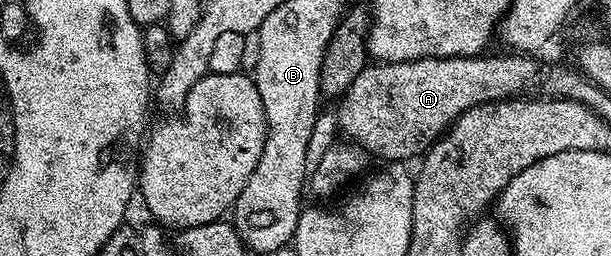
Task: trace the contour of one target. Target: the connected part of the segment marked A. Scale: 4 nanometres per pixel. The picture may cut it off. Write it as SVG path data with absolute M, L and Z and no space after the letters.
M505 52L509 54L493 54L490 58L486 56L474 56L472 58L420 58L419 60L411 60L410 62L378 62L367 64L363 68L363 72L359 72L359 76L355 76L355 80L351 80L351 84L345 91L341 102L341 115L338 116L337 122L341 125L341 130L348 141L364 148L365 153L374 159L386 158L384 161L389 164L401 164L406 160L404 158L416 159L418 156L424 155L425 151L456 122L457 117L463 112L467 112L472 106L480 106L482 102L499 102L514 96L525 96L528 90L533 90L541 81L544 80L545 74L541 71L541 66L536 62L536 57L530 56L525 52Z

